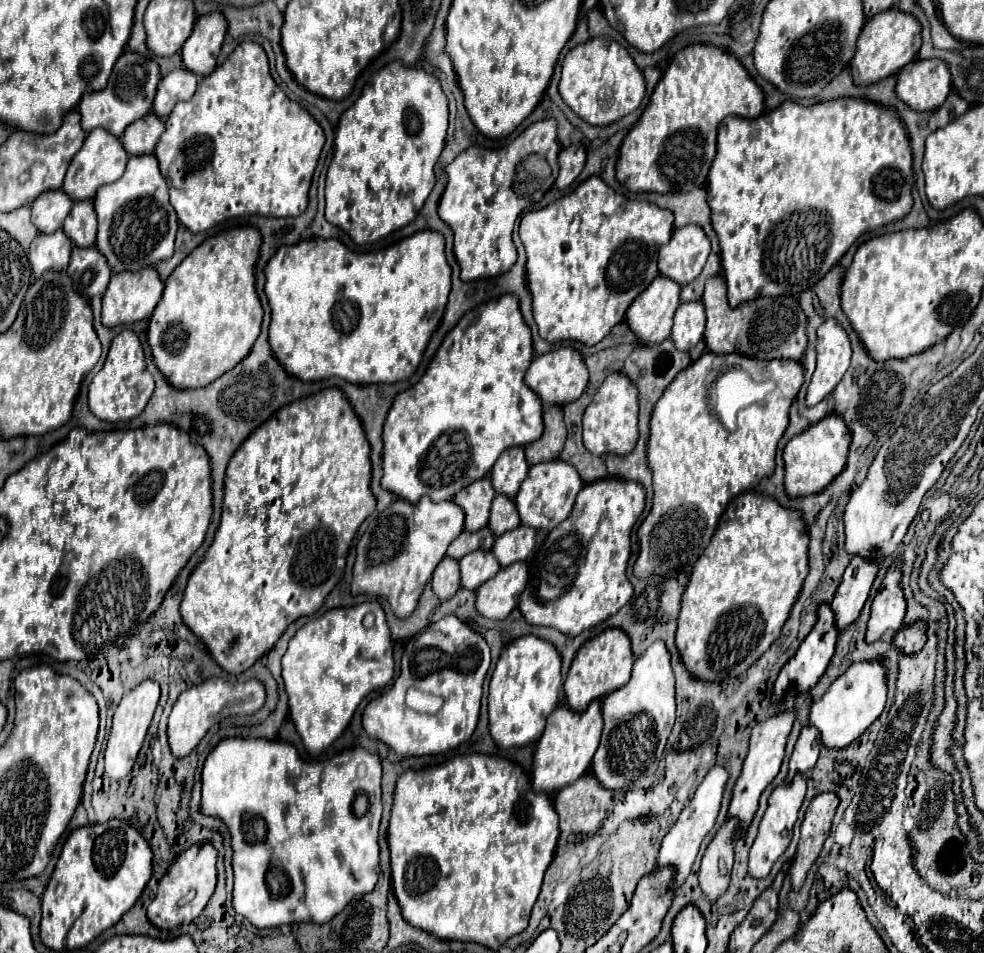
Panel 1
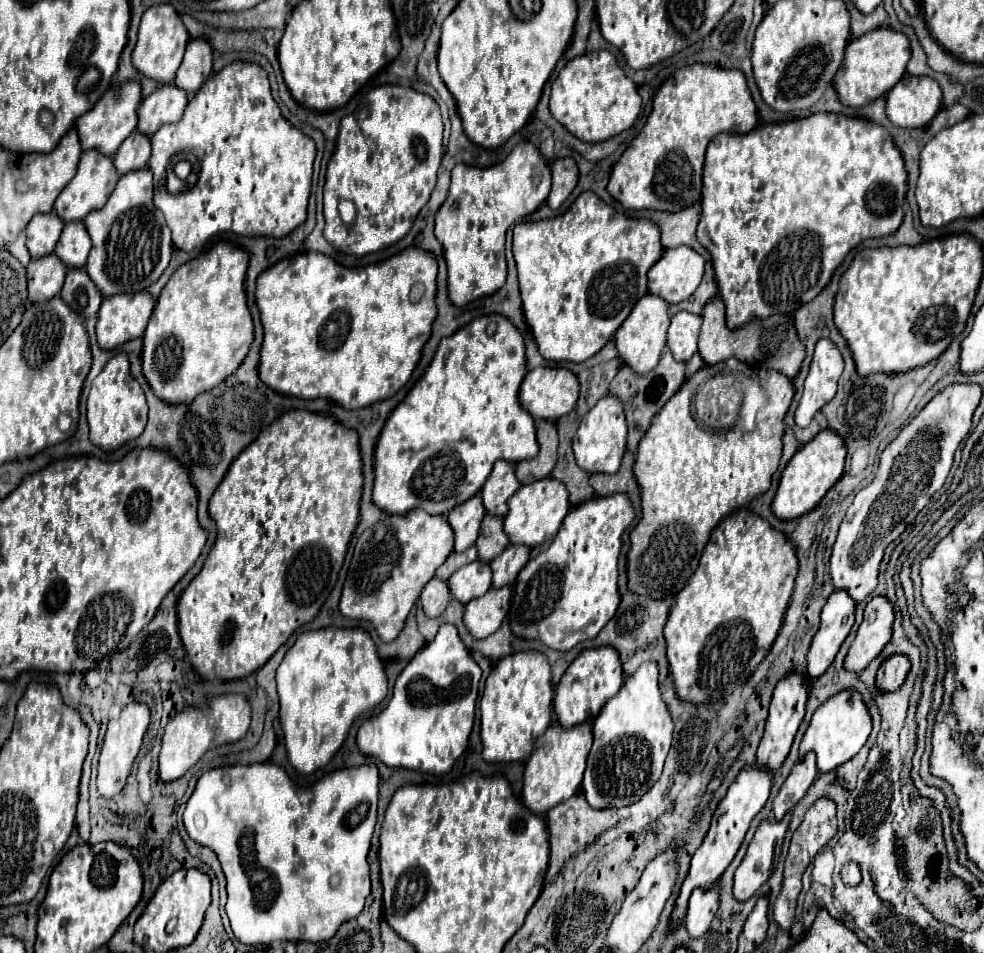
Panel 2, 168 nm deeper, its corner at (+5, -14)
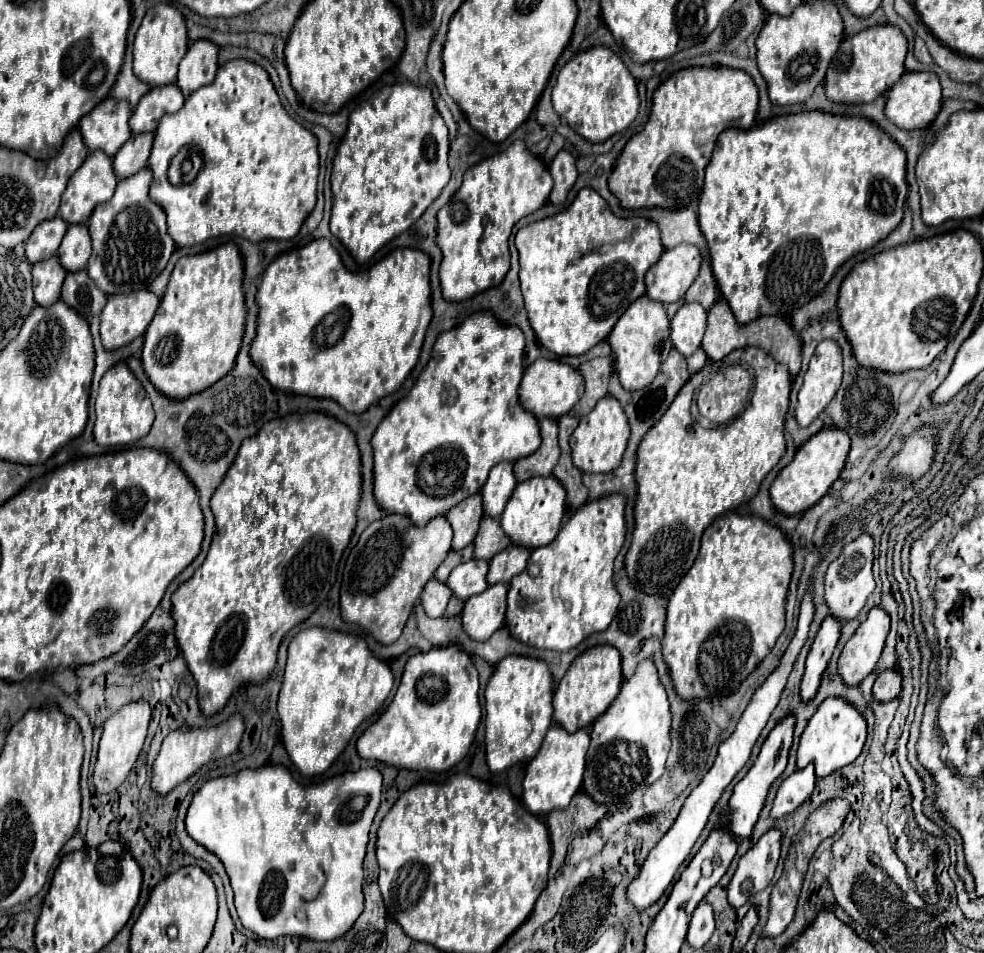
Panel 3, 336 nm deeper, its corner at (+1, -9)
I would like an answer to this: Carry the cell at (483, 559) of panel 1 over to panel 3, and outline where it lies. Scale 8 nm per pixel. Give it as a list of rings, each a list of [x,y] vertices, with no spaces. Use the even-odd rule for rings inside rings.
[[[470,559],[454,567],[454,571],[448,577],[448,587],[458,599],[466,601],[468,597],[478,595],[488,587],[486,573],[488,573],[488,561]]]

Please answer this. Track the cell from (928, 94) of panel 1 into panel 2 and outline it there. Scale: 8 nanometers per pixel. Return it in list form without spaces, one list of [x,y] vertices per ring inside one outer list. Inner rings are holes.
[[[906,74],[886,96],[886,114],[894,126],[922,128],[942,106],[942,90],[934,78]]]

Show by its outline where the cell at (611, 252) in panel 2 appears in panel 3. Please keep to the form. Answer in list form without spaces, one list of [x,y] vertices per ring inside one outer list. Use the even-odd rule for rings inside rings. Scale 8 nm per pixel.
[[[590,187],[582,189],[562,213],[520,227],[516,249],[520,253],[520,283],[528,321],[540,345],[556,355],[582,355],[604,341],[626,307],[646,293],[644,275],[650,265],[658,263],[664,251],[654,221],[644,217],[616,217],[608,209],[608,203]]]

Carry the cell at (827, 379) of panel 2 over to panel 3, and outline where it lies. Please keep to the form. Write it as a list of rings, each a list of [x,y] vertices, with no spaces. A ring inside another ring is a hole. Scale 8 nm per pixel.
[[[822,341],[810,361],[810,367],[804,375],[804,385],[798,393],[796,403],[796,421],[800,427],[810,425],[820,411],[834,397],[842,381],[842,351],[836,341]]]

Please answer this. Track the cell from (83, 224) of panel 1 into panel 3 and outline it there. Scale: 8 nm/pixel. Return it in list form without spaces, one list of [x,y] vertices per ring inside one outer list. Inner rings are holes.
[[[84,223],[82,225],[70,225],[66,235],[64,235],[64,241],[58,249],[60,265],[66,271],[86,269],[90,253],[92,253],[92,241],[90,241],[88,227]]]

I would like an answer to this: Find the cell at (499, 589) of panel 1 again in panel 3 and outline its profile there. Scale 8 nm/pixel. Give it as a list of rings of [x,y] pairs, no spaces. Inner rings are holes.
[[[506,583],[490,585],[484,593],[466,601],[466,613],[462,609],[462,627],[474,641],[486,641],[496,629],[504,625],[506,617]]]

